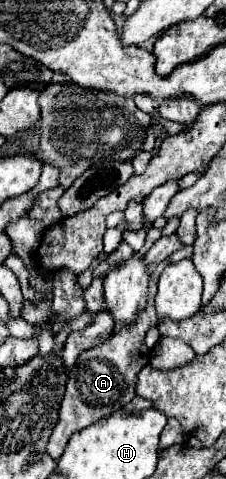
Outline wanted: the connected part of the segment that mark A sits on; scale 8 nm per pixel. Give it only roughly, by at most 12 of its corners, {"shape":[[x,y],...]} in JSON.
{"shape":[[148,303],[134,329],[84,351],[68,371],[48,453],[58,461],[80,431],[136,397],[150,361],[146,331],[158,325]]}

